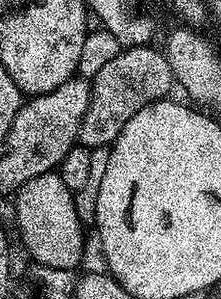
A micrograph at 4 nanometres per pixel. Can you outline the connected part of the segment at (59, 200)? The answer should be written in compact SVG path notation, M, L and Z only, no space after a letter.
M57 171L28 179L17 189L16 226L23 246L43 268L73 271L82 258L85 225L77 212L75 193L62 182Z

